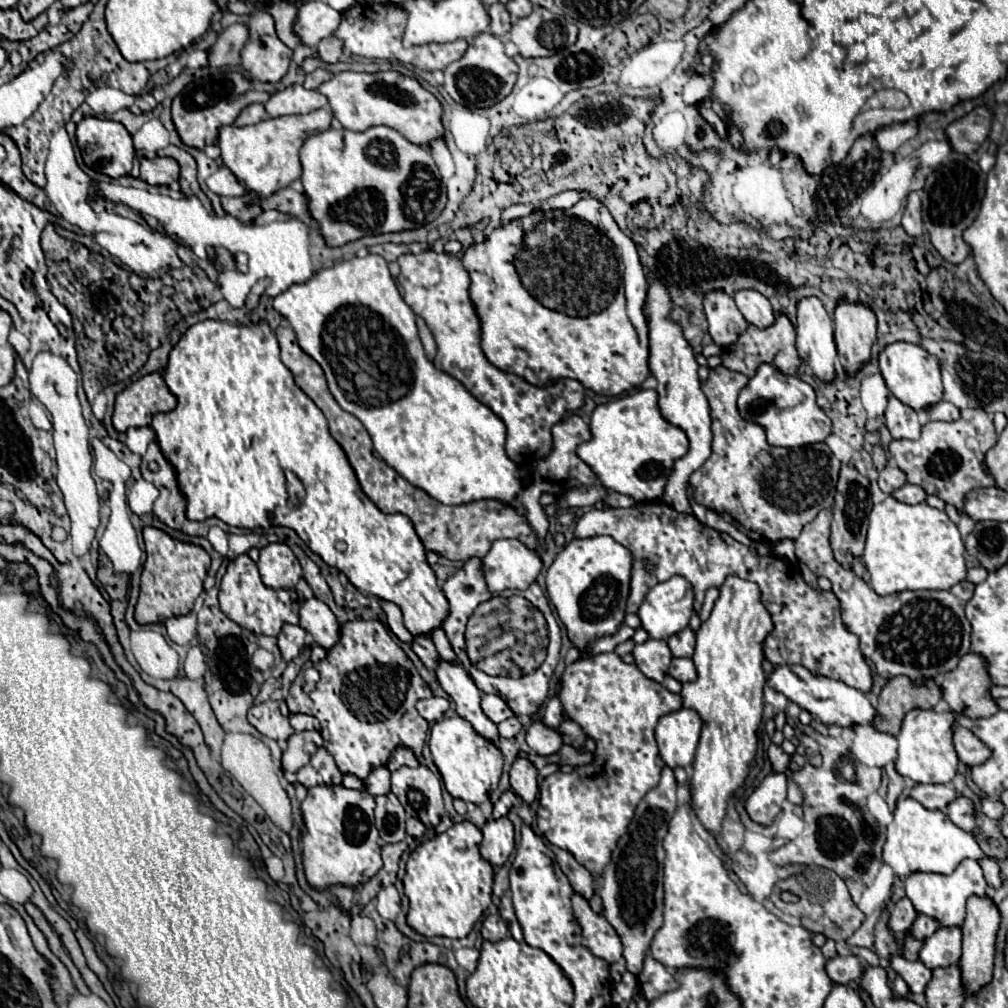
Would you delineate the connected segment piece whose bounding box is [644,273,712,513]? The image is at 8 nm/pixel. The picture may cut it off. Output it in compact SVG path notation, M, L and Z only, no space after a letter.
M656 277L650 281L648 287L648 301L646 301L646 317L648 317L648 327L650 327L650 371L658 381L658 405L660 405L660 413L662 417L680 427L688 441L690 441L690 449L684 457L676 459L674 469L666 481L664 487L664 501L668 505L672 505L674 509L680 509L680 513L692 513L690 509L690 501L686 497L686 487L688 487L688 479L690 475L700 469L700 465L704 465L704 461L710 457L712 453L712 417L710 417L710 405L700 389L700 379L698 379L698 363L694 359L692 347L688 345L688 341L682 335L680 325L670 317L670 297L668 297L668 289L664 289L664 285L660 285L660 277Z

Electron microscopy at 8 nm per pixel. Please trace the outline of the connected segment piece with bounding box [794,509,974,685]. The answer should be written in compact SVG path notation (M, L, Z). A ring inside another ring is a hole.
M824 509L818 517L804 525L800 537L794 541L796 557L808 565L816 575L830 579L834 595L840 601L840 615L844 627L858 635L860 651L876 667L884 679L906 675L914 685L924 685L928 679L938 679L956 669L960 659L970 653L970 621L964 615L966 603L974 595L974 583L960 581L946 591L904 591L888 597L876 595L860 577L840 567L828 543L832 511Z

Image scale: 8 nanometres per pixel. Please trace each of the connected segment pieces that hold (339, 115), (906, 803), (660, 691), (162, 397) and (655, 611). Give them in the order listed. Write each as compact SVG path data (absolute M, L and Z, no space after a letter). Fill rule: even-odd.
M396 71L384 73L338 73L318 87L328 97L334 117L348 131L366 131L372 125L386 125L402 133L410 143L428 145L428 141L442 137L442 109L438 99L428 93L416 79Z
M910 797L900 801L894 811L894 821L888 825L886 843L882 849L882 861L892 867L892 871L906 879L916 871L950 875L964 859L984 859L986 853L980 849L972 833L958 829L942 811L930 811Z
M614 651L580 659L566 667L562 675L560 701L568 719L576 721L588 737L596 741L596 759L586 767L576 767L570 775L548 775L540 785L540 805L536 813L538 831L556 847L566 849L594 877L600 877L610 863L618 839L626 833L640 799L658 783L664 761L658 755L654 727L662 715L682 709L682 699L664 685L648 681L634 663L626 665Z
M150 373L116 395L112 423L118 433L124 433L130 427L150 425L154 413L166 413L174 407L176 397L168 393L164 379L158 373Z
M676 575L664 583L656 583L648 591L644 603L638 609L638 617L642 621L642 627L648 631L648 635L652 639L668 639L676 633L680 633L682 629L688 627L688 621L692 617L692 601L694 601L692 585L684 577Z

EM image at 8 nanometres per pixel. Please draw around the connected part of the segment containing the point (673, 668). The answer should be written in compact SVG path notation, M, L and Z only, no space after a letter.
M672 659L668 675L678 679L680 683L688 683L688 681L696 681L696 667L692 659Z

